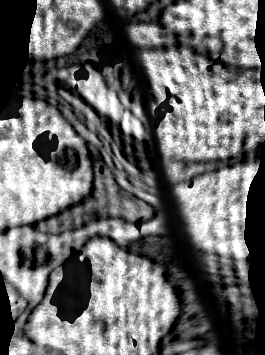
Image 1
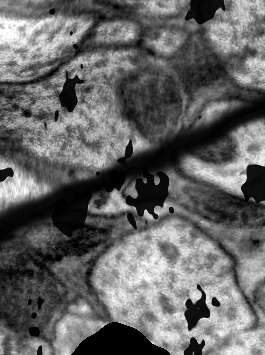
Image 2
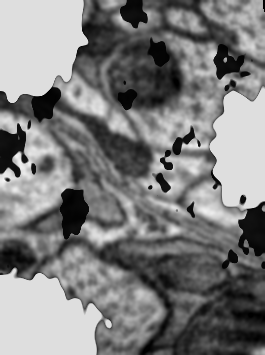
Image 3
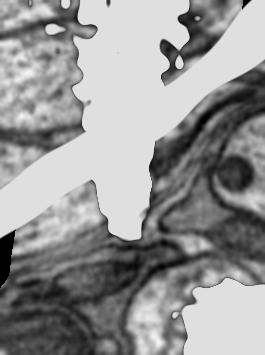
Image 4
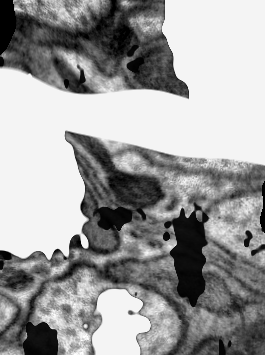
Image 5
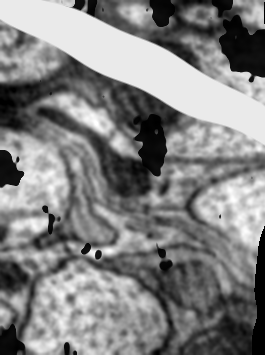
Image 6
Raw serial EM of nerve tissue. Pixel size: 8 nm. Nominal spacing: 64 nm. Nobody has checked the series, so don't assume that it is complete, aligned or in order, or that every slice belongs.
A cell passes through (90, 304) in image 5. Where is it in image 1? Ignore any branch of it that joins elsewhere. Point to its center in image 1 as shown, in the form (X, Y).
(107, 312)

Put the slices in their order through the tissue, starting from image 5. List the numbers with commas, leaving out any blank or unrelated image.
5, 6, 3, 1, 2, 4

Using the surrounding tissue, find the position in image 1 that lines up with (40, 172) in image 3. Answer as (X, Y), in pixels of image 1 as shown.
(67, 165)

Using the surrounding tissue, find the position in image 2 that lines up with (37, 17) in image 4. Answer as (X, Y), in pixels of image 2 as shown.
(62, 60)

